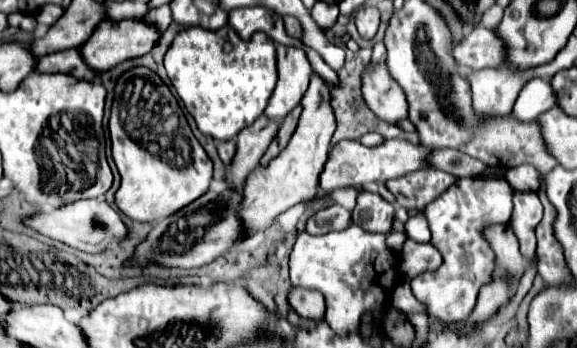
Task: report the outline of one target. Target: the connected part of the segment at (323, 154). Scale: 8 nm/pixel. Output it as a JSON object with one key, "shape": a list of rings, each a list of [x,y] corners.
{"shape":[[[312,74],[310,78],[310,88],[306,90],[304,98],[300,100],[302,114],[298,128],[290,140],[290,144],[280,152],[278,158],[274,158],[266,170],[254,170],[248,176],[248,182],[244,186],[244,202],[242,208],[238,210],[238,216],[242,218],[246,226],[246,234],[252,236],[260,230],[266,230],[272,220],[288,210],[290,206],[296,206],[300,202],[308,202],[316,196],[316,186],[318,186],[318,176],[328,160],[328,150],[330,150],[330,138],[336,130],[336,118],[334,118],[334,108],[332,108],[332,94],[328,88],[328,82]]]}

